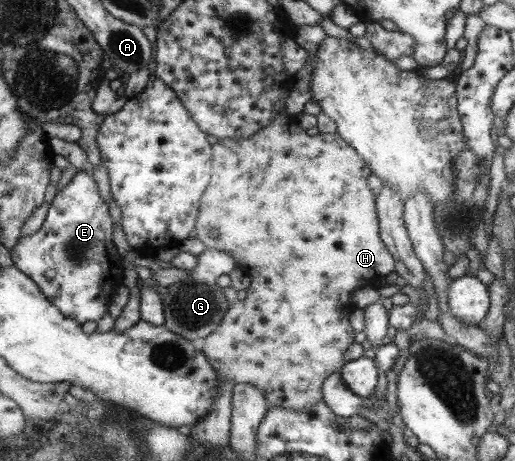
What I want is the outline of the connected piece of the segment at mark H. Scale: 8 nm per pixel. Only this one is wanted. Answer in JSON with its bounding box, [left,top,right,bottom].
[196,115,395,410]

